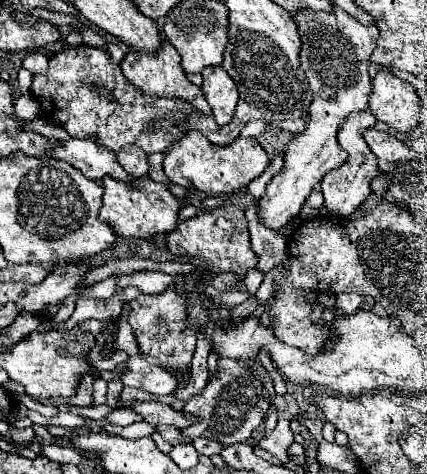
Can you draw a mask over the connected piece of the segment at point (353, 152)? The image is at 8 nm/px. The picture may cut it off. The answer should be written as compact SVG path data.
M369 111L351 113L351 117L347 117L347 121L341 125L341 129L337 133L337 141L349 153L349 159L343 167L329 171L323 177L321 189L323 189L323 197L325 197L323 207L339 217L349 217L355 213L355 207L359 207L359 203L363 203L363 199L367 199L367 195L371 193L371 187L369 187L371 179L375 177L375 173L379 173L377 163L375 163L375 155L371 153L371 149L367 147L367 143L363 141L363 135L361 135L363 129L373 127L376 122L376 118Z

